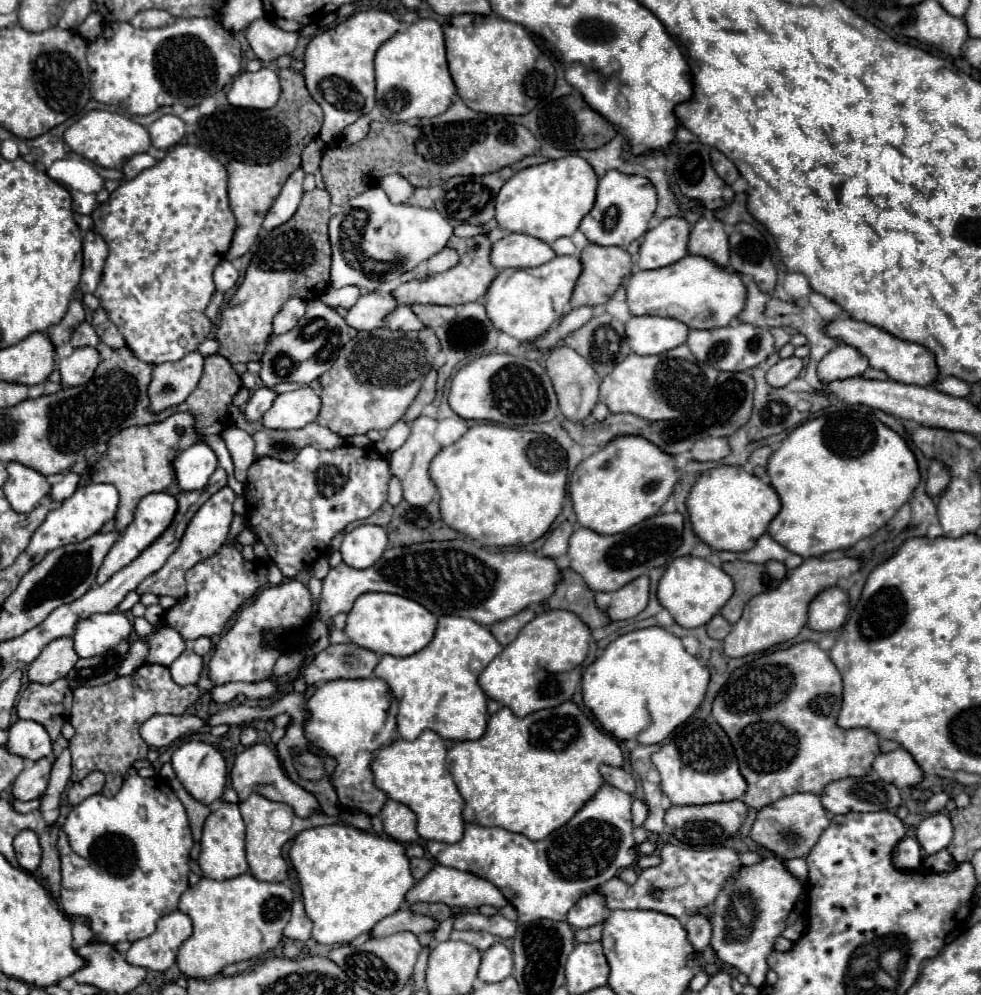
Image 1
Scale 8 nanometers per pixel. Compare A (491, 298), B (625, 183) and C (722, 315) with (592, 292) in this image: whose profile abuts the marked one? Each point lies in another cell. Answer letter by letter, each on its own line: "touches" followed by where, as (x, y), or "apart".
A: touches (576, 281)
B: touches (609, 245)
C: touches (628, 278)

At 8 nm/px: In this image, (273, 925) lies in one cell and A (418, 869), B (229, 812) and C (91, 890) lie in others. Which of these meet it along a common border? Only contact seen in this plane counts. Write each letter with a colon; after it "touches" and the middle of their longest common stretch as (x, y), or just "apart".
A: apart
B: touches (226, 878)
C: touches (181, 895)

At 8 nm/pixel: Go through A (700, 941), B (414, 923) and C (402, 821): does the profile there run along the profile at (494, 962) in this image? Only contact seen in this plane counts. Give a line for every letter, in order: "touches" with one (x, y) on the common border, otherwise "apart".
A: apart
B: apart
C: apart

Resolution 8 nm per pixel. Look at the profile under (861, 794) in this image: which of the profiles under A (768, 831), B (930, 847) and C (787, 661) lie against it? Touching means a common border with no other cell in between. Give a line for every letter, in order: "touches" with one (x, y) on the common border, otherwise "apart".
A: touches (823, 806)
B: apart
C: touches (844, 778)

